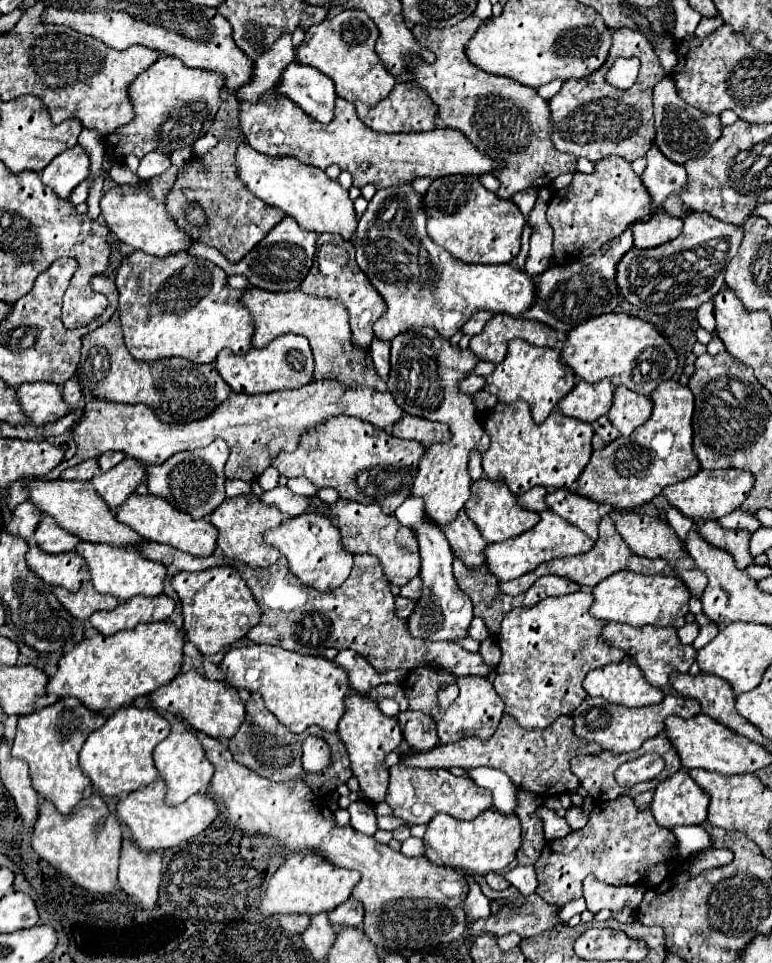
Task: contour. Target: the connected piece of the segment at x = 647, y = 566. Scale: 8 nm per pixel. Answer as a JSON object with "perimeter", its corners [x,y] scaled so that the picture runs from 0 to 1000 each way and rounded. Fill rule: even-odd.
{"perimeter":[[[785,534],[777,542],[777,559],[772,563],[772,567],[759,573],[759,575],[749,575],[749,577],[733,577],[733,579],[723,579],[723,582],[712,582],[712,584],[705,584],[699,586],[694,592],[674,598],[674,600],[666,600],[661,604],[648,604],[648,613],[658,619],[671,619],[671,617],[679,617],[699,598],[705,596],[720,596],[720,598],[728,598],[728,600],[736,600],[751,609],[762,609],[762,611],[769,611],[775,604],[780,604],[782,600],[788,600],[790,596],[795,594],[803,594],[803,592],[816,592],[816,594],[824,594],[824,596],[858,596],[863,594],[863,584],[860,582],[839,582],[839,579],[832,579],[832,577],[824,577],[813,567],[811,563],[806,561],[806,557],[801,555],[790,534]]]}

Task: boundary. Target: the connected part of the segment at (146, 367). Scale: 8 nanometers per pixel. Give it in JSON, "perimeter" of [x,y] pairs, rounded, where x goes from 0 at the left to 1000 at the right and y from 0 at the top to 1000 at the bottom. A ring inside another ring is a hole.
{"perimeter":[[[153,324],[130,341],[106,349],[106,372],[101,382],[101,399],[109,411],[124,411],[158,420],[192,420],[212,438],[249,438],[269,432],[293,415],[298,403],[288,397],[275,378],[254,378],[238,372],[176,374],[158,353]]]}

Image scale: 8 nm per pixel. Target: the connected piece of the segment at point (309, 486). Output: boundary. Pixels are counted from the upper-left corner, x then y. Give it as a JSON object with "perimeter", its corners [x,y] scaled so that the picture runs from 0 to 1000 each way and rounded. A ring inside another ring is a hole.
{"perimeter":[[[394,495],[378,496],[372,501],[372,506],[382,513],[403,516],[408,515],[412,507]]]}

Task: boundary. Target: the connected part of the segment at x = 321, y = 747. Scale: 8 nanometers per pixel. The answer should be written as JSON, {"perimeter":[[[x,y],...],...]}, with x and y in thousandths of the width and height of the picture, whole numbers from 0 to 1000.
{"perimeter":[[[399,764],[391,773],[391,796],[402,803],[415,802],[429,792],[429,781],[425,773],[417,766]]]}

